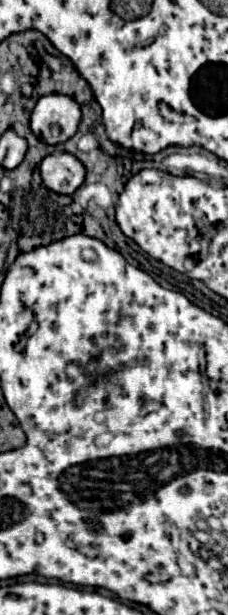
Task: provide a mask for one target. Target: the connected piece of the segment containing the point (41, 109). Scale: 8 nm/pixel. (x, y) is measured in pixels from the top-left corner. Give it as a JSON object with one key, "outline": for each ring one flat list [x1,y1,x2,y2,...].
{"outline":[[65,95,41,97,31,115,31,131,47,145,59,145,77,131,81,109]]}

